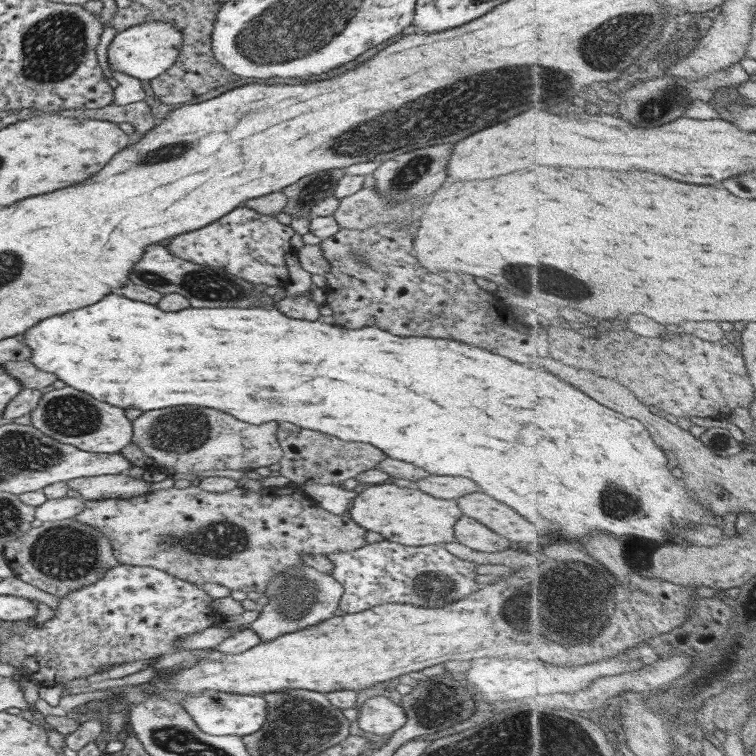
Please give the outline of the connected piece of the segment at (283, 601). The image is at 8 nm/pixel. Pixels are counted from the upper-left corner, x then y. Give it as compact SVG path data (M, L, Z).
M305 564L287 568L275 575L262 596L268 602L262 606L259 615L248 624L248 628L259 635L259 642L273 640L281 635L313 626L322 620L331 618L337 612L339 598L343 594L343 587L335 581L330 573L317 571Z

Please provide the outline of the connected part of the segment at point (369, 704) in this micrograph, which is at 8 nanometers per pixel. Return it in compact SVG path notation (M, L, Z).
M375 696L363 702L359 707L356 722L363 732L375 736L392 734L405 724L405 712L385 696Z

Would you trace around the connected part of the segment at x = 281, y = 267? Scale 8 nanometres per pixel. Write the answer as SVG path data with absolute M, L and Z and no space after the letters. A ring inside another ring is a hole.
M243 205L227 213L226 216L220 217L218 220L215 220L215 222L199 228L199 230L170 237L169 244L165 246L165 249L167 249L171 255L175 255L183 260L201 266L225 269L225 271L231 273L231 275L235 275L254 285L265 284L271 287L285 284L288 280L288 274L283 256L285 256L285 252L293 251L293 248L289 245L289 238L294 234L291 227L277 222L274 216L258 214L257 211L251 210Z

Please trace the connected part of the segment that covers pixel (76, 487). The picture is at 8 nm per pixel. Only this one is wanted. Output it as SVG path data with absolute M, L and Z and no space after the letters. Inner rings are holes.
M125 473L73 478L65 483L69 489L79 493L83 501L129 499L153 492L151 482L130 478Z

